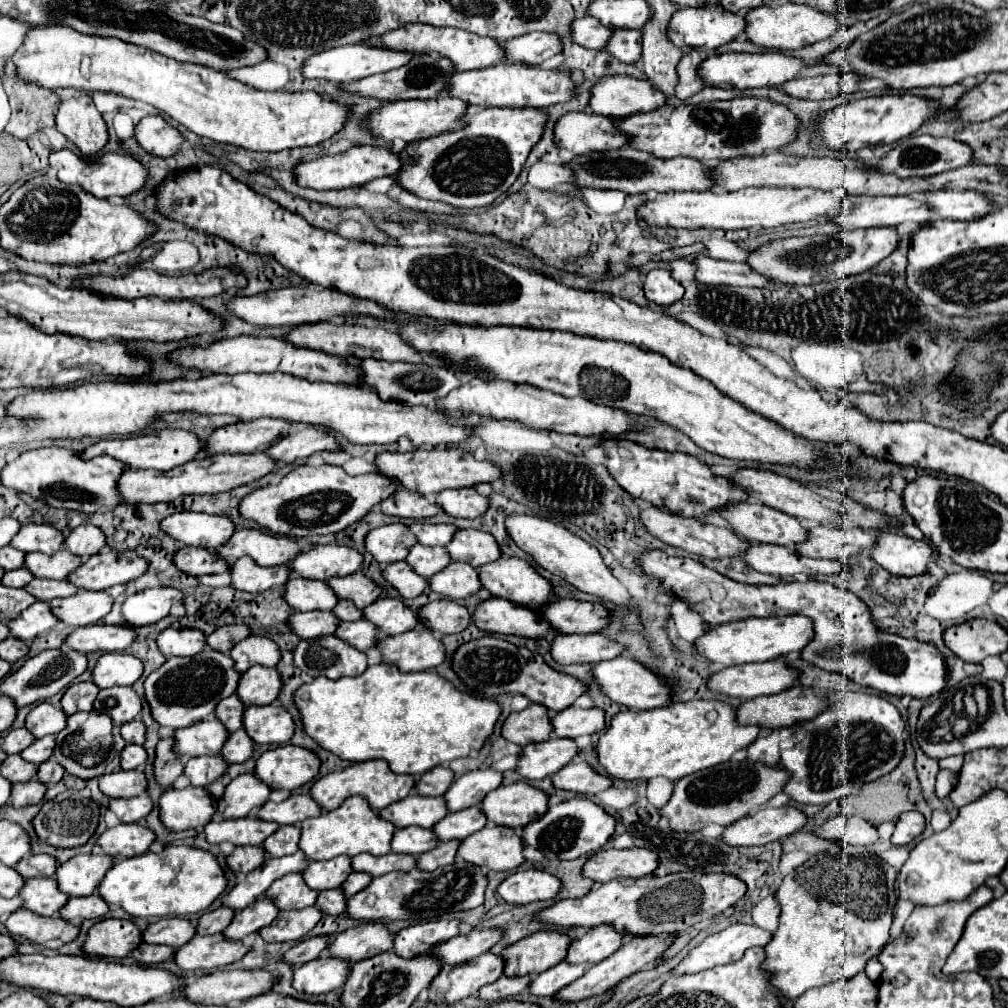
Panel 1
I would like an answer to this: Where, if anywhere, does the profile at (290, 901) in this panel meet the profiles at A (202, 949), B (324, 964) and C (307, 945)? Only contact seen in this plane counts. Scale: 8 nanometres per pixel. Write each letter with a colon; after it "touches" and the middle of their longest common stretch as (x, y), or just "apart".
A: apart
B: apart
C: apart

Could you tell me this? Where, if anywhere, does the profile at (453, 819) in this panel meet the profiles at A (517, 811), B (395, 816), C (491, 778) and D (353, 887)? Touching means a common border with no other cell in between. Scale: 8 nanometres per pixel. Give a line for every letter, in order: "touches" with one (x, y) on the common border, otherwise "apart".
A: touches (484, 813)
B: touches (440, 820)
C: touches (464, 808)
D: apart

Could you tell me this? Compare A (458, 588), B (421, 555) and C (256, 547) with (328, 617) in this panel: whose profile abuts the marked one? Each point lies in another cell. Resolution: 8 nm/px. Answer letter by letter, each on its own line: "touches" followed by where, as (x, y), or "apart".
A: apart
B: apart
C: apart

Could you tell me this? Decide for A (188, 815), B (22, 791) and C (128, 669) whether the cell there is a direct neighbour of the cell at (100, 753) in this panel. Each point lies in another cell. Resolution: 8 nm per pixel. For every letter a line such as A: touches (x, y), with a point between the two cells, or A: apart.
A: apart
B: apart
C: apart

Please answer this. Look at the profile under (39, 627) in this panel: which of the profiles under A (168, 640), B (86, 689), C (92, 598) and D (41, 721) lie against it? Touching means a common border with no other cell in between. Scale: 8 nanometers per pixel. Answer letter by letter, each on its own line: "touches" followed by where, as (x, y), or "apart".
A: apart
B: apart
C: touches (54, 612)
D: apart

